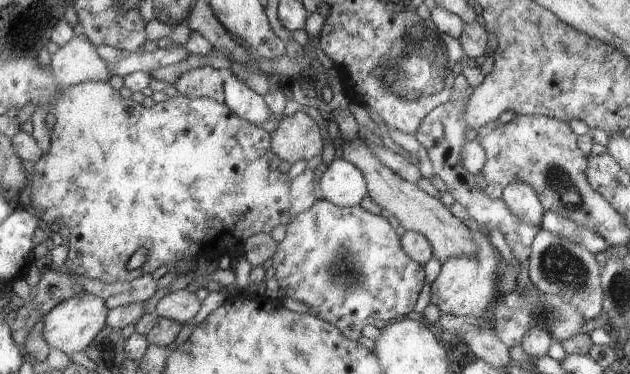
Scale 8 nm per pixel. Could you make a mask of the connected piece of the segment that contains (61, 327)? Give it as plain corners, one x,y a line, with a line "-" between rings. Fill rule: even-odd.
77,293
72,298
63,300
54,306
44,317
42,338
50,348
59,349
70,356
72,353
85,352
100,335
100,331
106,326
110,310
101,297
91,293

